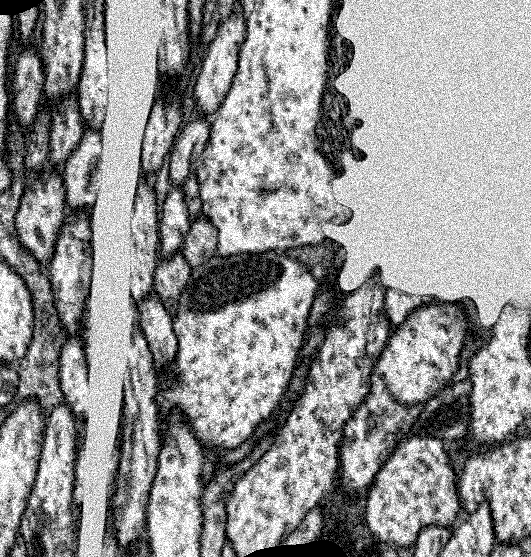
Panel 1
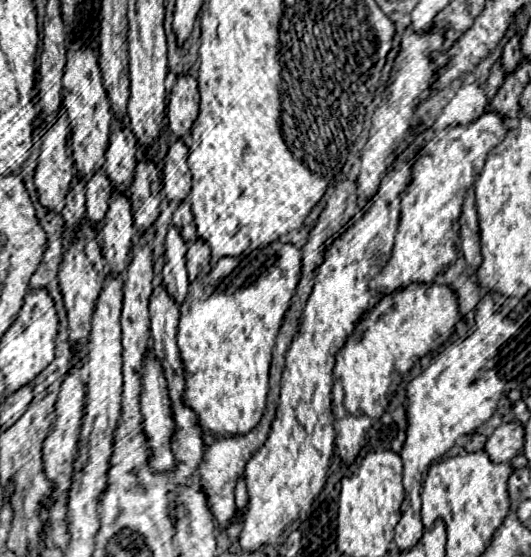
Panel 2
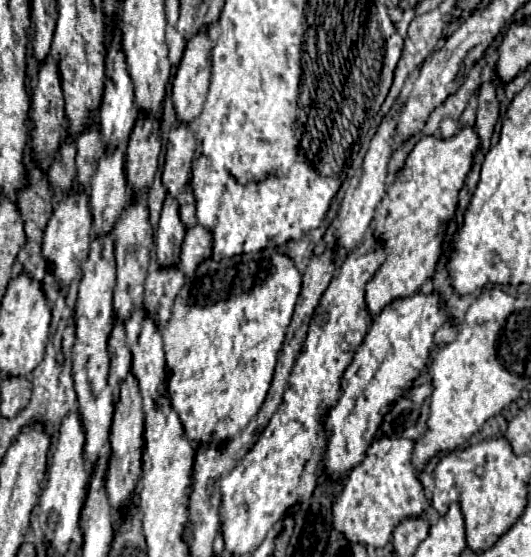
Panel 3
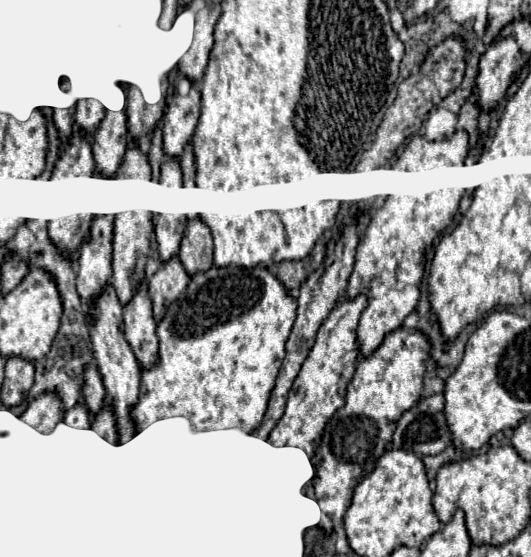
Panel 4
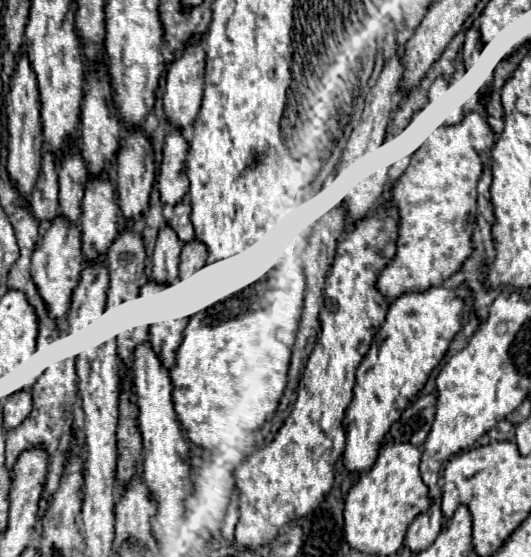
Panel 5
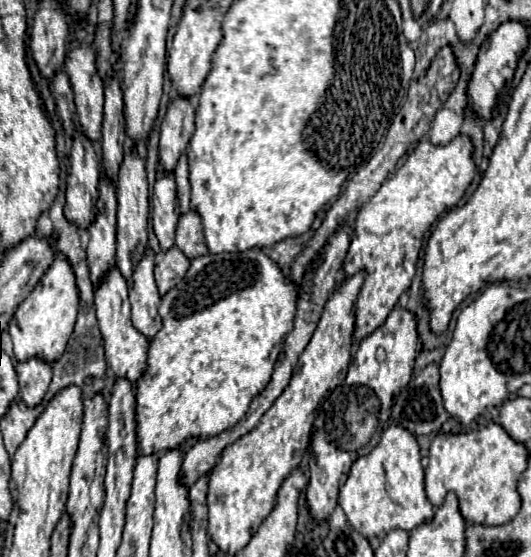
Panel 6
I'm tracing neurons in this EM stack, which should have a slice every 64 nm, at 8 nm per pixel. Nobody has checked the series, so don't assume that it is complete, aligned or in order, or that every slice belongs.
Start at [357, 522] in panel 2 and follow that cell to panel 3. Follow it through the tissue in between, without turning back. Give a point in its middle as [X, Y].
[382, 491]

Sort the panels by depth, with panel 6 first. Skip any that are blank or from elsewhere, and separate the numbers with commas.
6, 4, 1, 3, 5, 2

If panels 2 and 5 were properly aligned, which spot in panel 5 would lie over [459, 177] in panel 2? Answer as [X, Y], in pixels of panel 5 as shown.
[470, 173]

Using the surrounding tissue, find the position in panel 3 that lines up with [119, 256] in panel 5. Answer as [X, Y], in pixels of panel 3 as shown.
[125, 248]

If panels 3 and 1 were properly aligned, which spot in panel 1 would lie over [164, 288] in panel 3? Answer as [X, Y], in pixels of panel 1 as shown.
[173, 288]

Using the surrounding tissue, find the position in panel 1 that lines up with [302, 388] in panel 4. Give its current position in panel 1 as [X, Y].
[320, 372]

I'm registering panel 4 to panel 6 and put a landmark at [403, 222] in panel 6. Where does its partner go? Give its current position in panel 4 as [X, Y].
[397, 251]

